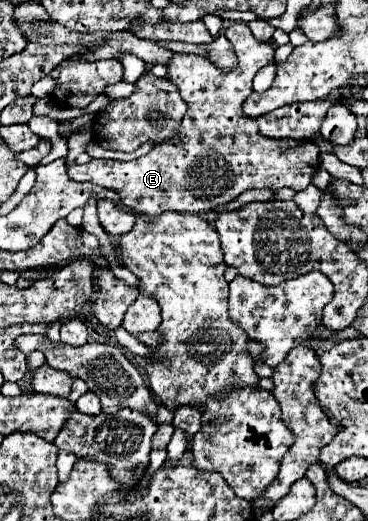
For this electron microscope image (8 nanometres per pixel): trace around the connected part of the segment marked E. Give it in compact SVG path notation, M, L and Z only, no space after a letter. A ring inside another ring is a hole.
M235 21L225 35L239 57L237 67L229 73L223 73L199 55L173 55L167 63L167 79L189 105L173 139L155 145L151 153L127 163L105 159L91 159L85 165L71 163L67 169L69 179L119 189L123 205L151 217L159 217L165 211L211 211L215 205L229 203L249 189L275 191L289 187L303 191L319 169L319 147L313 141L267 139L259 133L257 121L247 121L241 109L243 101L253 93L253 77L259 69L273 63L275 49L257 41L241 21Z

